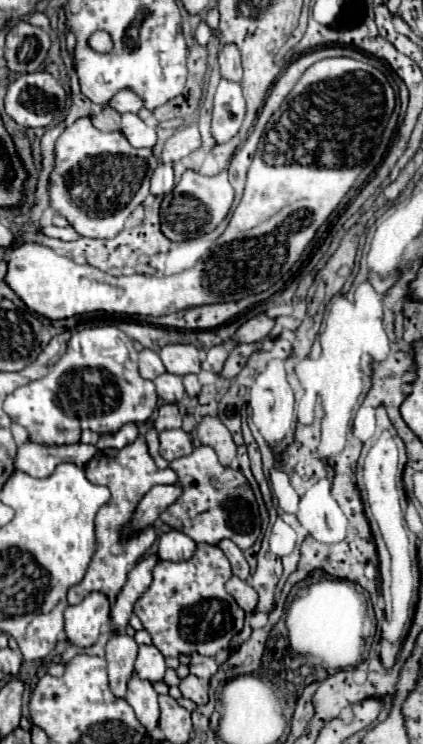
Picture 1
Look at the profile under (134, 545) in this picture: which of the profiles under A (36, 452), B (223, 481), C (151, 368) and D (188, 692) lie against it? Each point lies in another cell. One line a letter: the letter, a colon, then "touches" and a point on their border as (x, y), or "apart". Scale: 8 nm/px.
A: touches (89, 458)
B: touches (175, 473)
C: apart
D: apart

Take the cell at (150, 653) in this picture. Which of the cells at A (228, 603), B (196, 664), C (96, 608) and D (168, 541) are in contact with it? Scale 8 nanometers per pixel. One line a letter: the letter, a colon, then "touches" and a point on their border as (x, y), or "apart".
A: touches (159, 650)
B: apart
C: apart
D: apart

